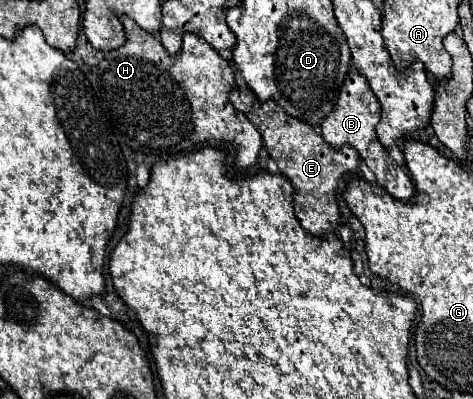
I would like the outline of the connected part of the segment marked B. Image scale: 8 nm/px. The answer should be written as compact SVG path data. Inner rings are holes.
M349 71L343 87L341 87L341 93L339 93L339 99L337 99L337 107L331 115L325 117L323 121L323 139L333 147L333 149L341 149L345 145L351 145L353 149L357 149L357 153L361 155L361 159L367 163L367 167L375 173L377 177L377 183L395 199L399 201L409 201L415 193L415 187L413 187L413 181L411 177L387 155L387 149L379 143L377 135L375 135L375 127L381 119L381 105L377 101L377 97L373 95L373 91L369 89L367 81L363 75L359 75L357 71Z

